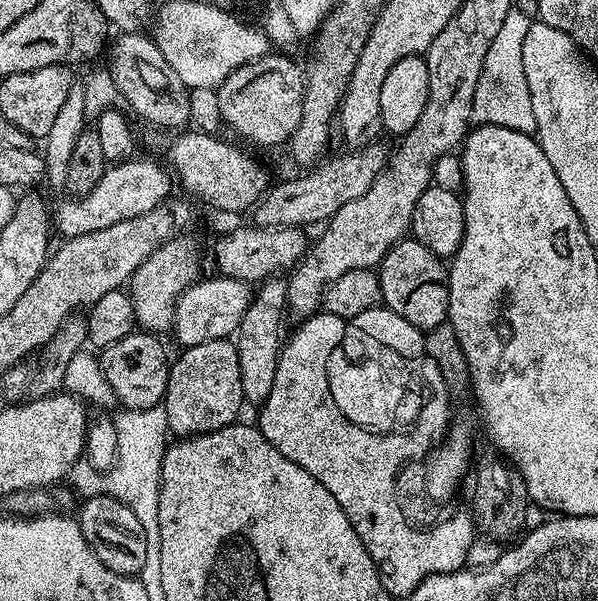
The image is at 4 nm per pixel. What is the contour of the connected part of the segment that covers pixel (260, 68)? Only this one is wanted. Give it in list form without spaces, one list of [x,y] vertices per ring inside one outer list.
[[[267,55],[232,71],[217,88],[222,120],[242,137],[258,145],[285,146],[302,118],[304,69],[286,57]]]

